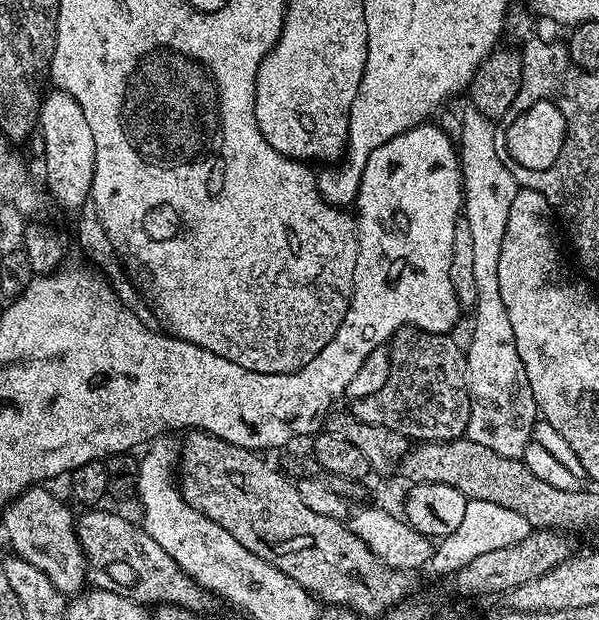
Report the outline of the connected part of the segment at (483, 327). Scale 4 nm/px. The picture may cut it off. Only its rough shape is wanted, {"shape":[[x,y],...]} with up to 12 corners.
{"shape":[[461,115],[477,298],[465,435],[521,459],[539,412],[499,293],[519,185],[494,120]]}

